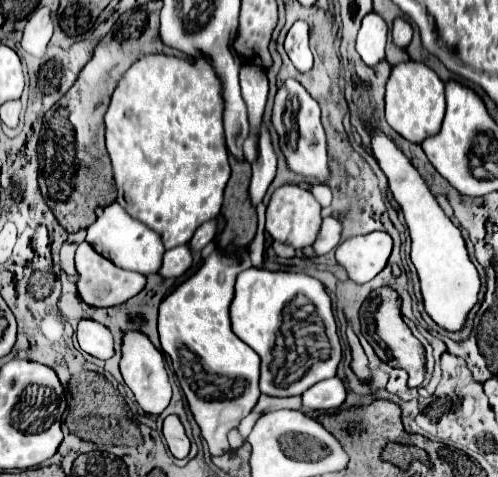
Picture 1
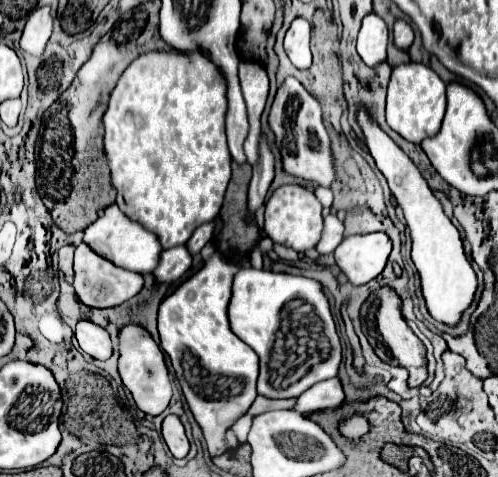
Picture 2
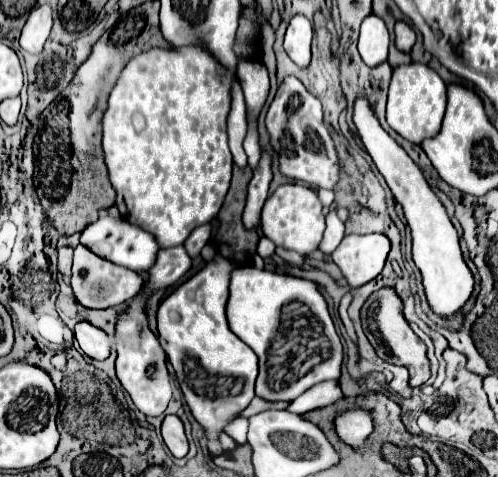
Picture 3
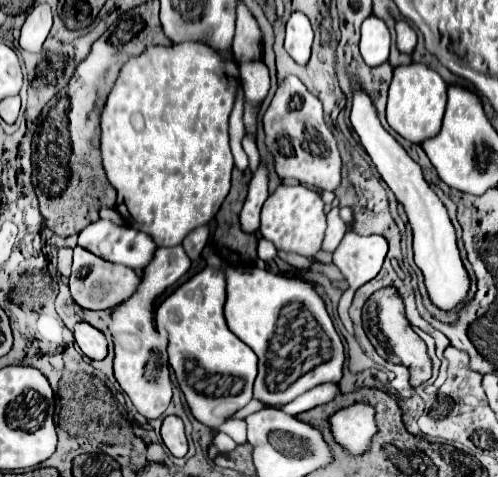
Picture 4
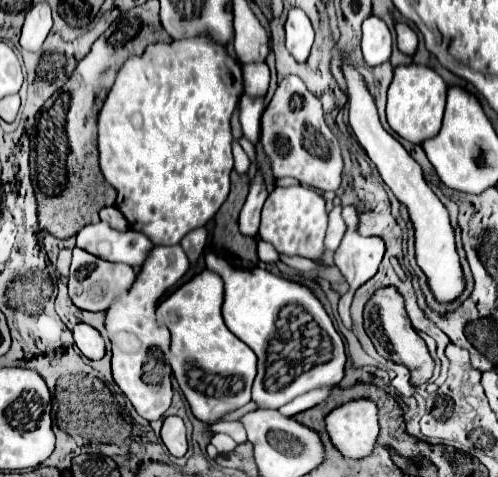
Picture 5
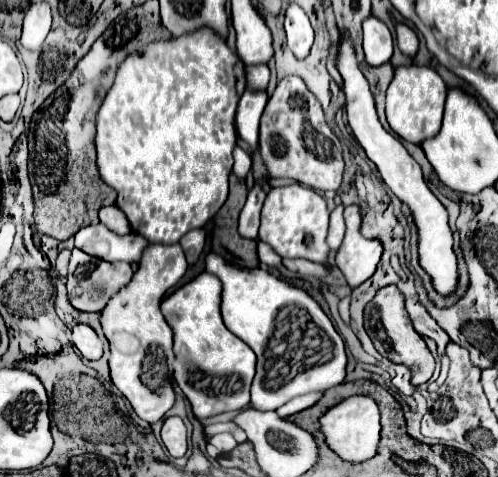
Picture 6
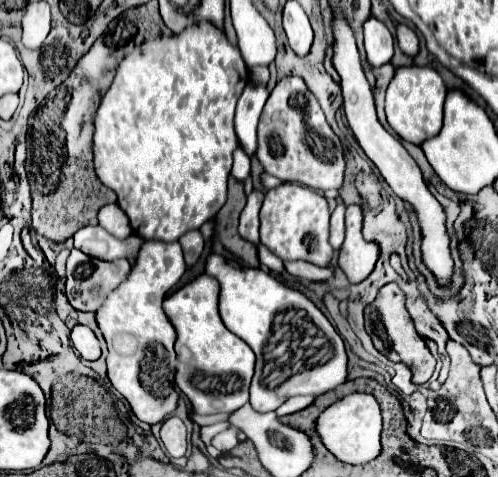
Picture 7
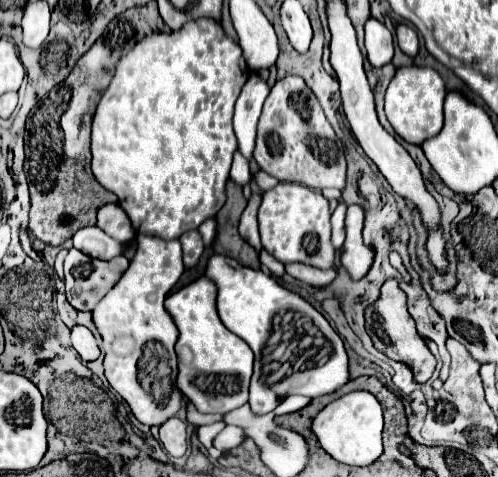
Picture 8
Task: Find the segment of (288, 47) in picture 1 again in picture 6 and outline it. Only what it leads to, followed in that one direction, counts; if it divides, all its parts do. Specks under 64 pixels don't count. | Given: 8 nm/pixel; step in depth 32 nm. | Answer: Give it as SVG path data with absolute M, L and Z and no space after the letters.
M288 4L286 18L284 18L284 30L286 30L288 46L294 52L294 56L300 60L306 58L314 42L314 30L310 26L306 12L298 4Z

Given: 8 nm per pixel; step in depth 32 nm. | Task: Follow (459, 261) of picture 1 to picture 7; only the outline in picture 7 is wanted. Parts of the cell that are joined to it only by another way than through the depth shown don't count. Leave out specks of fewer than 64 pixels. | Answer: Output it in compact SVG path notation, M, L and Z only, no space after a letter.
M332 10L332 14L334 14L334 18L332 18L332 30L334 30L332 64L334 64L334 68L336 68L336 72L340 76L340 86L342 86L342 96L344 96L344 114L348 118L348 124L350 124L352 132L354 132L354 138L358 140L358 144L362 146L366 156L376 164L382 178L390 184L392 192L396 196L400 196L402 200L412 204L414 212L418 214L418 222L420 222L422 236L424 236L422 238L424 262L436 274L440 284L448 284L448 278L452 276L452 266L454 264L452 264L452 256L450 256L450 238L448 238L446 226L444 226L444 220L446 220L444 210L438 204L438 200L430 194L430 190L426 188L422 172L420 172L418 164L414 162L414 158L378 122L376 108L374 108L374 96L372 96L370 84L368 84L368 80L364 76L364 70L362 70L362 60L360 60L360 52L356 48L354 32L352 32L348 20L344 20L344 16L336 16L338 14L336 10Z

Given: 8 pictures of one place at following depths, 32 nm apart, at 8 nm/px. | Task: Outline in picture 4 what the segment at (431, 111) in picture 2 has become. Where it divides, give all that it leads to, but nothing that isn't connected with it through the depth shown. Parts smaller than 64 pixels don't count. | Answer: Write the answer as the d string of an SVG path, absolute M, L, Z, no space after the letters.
M408 64L394 68L394 78L388 90L386 120L394 132L402 138L422 144L426 138L432 138L440 132L444 106L446 106L446 82L438 72L430 70L424 64Z

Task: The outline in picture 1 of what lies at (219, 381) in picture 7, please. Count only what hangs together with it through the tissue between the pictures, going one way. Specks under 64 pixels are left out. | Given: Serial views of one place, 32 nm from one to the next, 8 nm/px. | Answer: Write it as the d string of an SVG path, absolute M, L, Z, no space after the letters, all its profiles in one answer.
M216 248L204 260L202 268L160 304L158 332L162 350L172 358L176 378L212 456L222 456L230 450L226 434L250 414L260 396L260 358L232 332L228 314L234 298L234 280L250 266L248 252L238 250L238 254L226 254Z

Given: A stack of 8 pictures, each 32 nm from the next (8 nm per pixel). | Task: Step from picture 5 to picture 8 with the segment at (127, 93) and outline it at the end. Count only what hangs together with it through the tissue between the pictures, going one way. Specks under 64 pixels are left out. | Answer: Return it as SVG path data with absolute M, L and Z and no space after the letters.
M214 18L190 20L180 30L170 32L170 34L162 34L162 32L150 34L150 36L142 38L132 48L132 52L128 52L126 56L120 58L120 62L116 64L114 78L112 78L110 86L106 88L106 92L102 94L96 114L94 114L94 120L92 120L92 146L90 146L92 164L90 166L92 166L94 178L106 190L110 190L118 196L120 208L128 214L128 218L138 234L150 234L150 236L158 236L164 240L174 240L174 238L180 238L188 230L196 230L206 218L214 218L218 214L218 210L224 206L228 172L230 172L230 164L232 164L232 154L236 152L236 138L232 132L232 108L234 108L236 96L240 94L246 80L248 80L248 64L242 58L240 44L234 42L232 38L228 38L222 30L222 24L216 22Z

